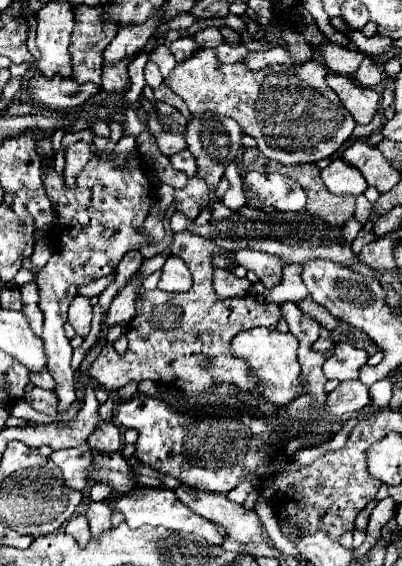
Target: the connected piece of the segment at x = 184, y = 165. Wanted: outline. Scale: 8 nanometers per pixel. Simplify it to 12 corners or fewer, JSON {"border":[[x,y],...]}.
{"border":[[189,149],[171,155],[175,169],[193,177],[195,159]]}

